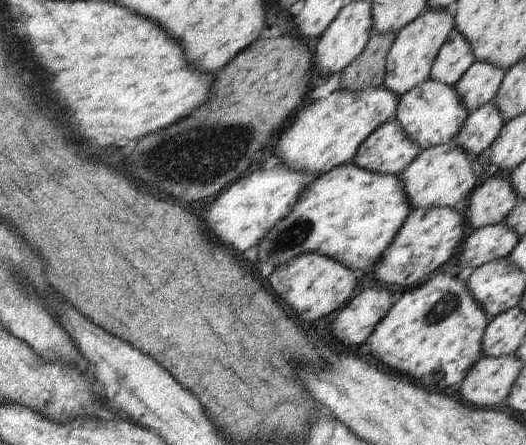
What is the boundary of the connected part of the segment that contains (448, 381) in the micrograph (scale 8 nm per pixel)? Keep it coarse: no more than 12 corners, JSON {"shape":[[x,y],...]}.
{"shape":[[456,275],[402,297],[366,343],[444,390],[482,358],[486,313]]}

